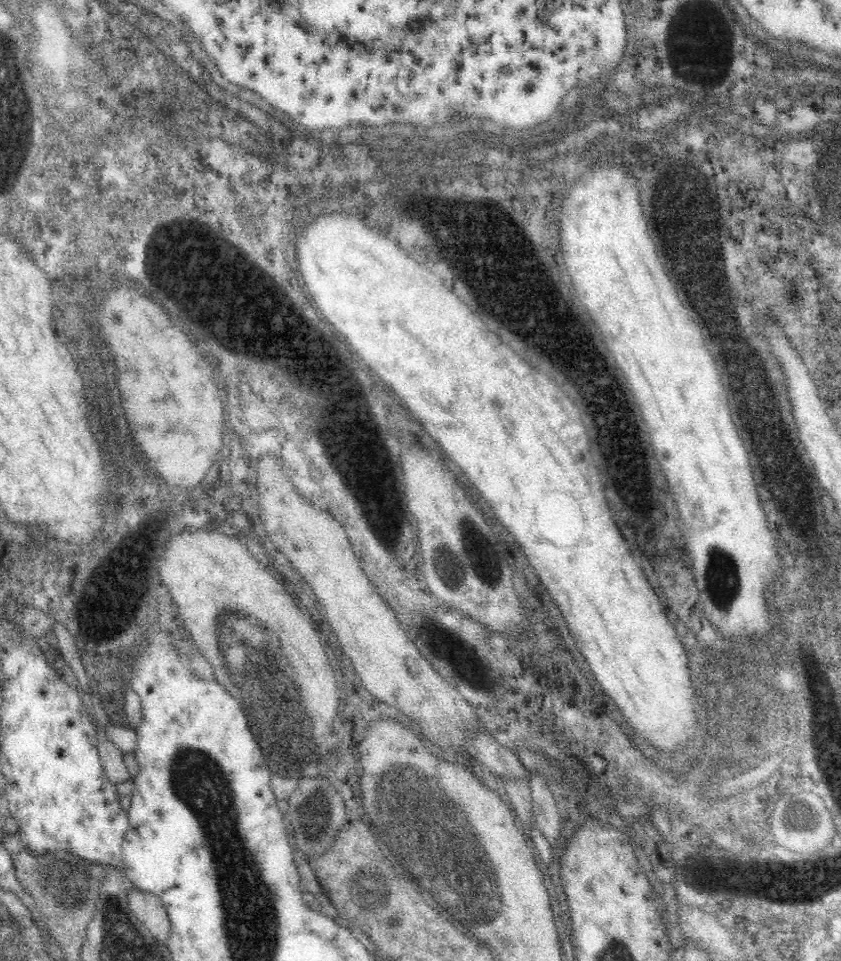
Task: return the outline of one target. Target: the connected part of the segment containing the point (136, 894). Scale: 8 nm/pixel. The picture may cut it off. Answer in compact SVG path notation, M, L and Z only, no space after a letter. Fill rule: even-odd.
M131 888L126 892L126 900L130 912L150 931L160 944L166 945L170 934L168 915L161 900L152 893Z

